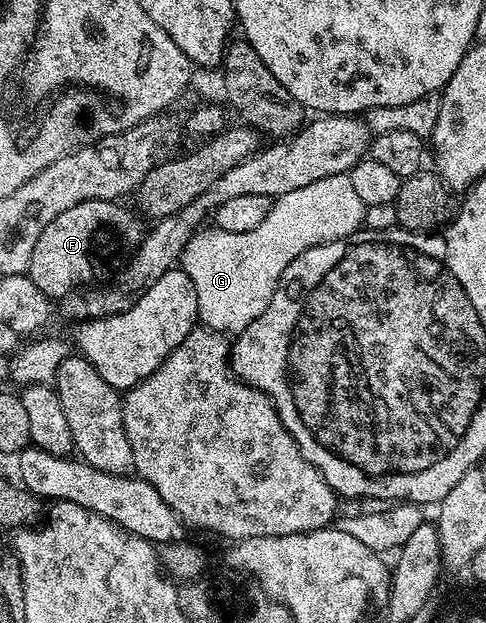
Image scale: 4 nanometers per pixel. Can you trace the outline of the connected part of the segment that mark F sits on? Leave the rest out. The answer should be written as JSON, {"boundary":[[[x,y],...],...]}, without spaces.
{"boundary":[[[85,200],[72,206],[72,210],[64,210],[64,214],[57,216],[42,231],[32,250],[28,275],[47,298],[65,296],[77,289],[81,280],[92,279],[94,272],[98,276],[104,275],[106,260],[112,259],[117,252],[129,253],[137,249],[144,235],[143,221],[121,206],[113,200]]]}

